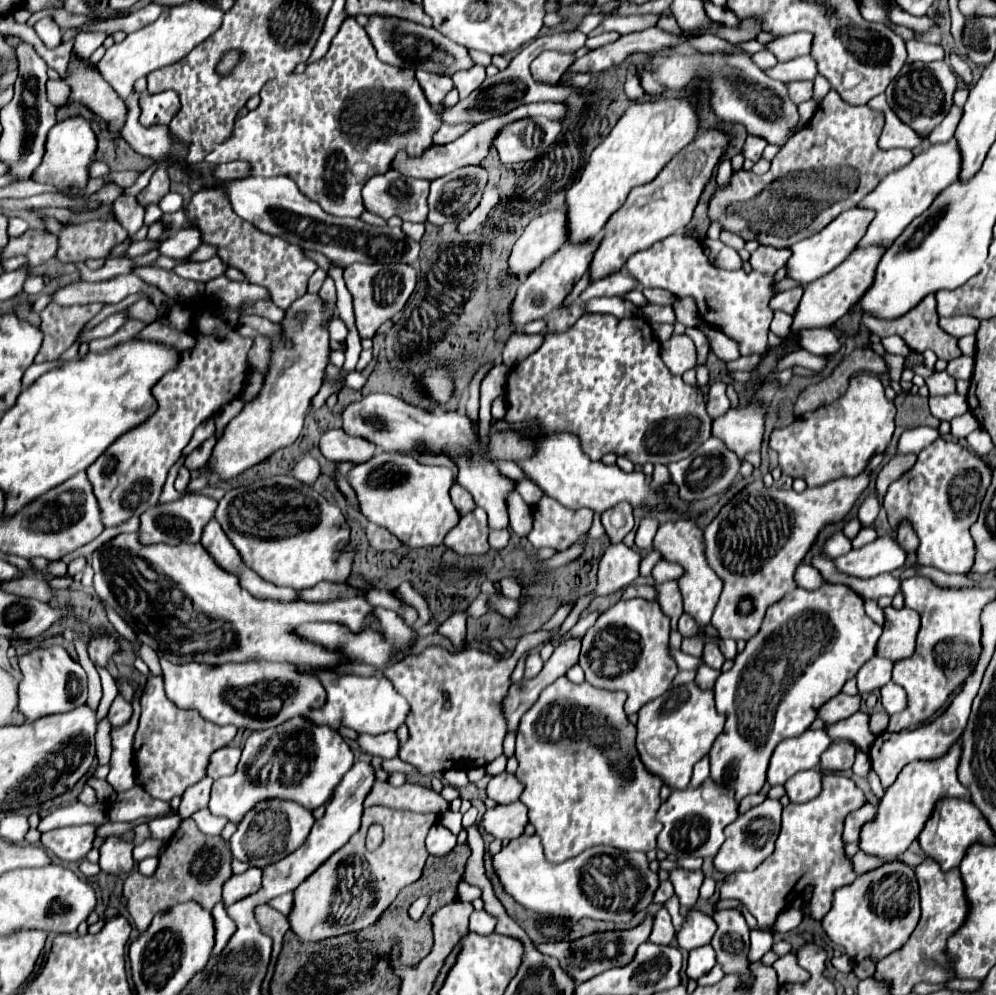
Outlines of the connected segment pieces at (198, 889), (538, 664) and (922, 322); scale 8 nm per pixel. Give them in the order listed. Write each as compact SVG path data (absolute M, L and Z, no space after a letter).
M184 818L168 840L166 850L158 858L158 868L152 876L142 876L140 872L132 872L124 882L124 896L128 900L128 912L140 932L150 926L154 914L172 908L178 902L194 900L208 908L208 904L220 902L222 884L232 874L230 868L232 854L230 846L222 836L206 836L202 834L192 818Z
M536 650L528 652L528 658L526 658L526 672L524 672L524 678L534 678L538 672L542 670L542 658Z
M928 294L918 306L914 306L914 310L910 310L910 314L904 314L902 318L894 318L890 322L886 322L886 320L878 320L878 318L874 318L870 314L864 314L862 322L864 322L864 326L872 334L876 334L880 338L890 336L890 334L898 334L908 344L908 348L914 350L914 352L932 350L938 358L942 358L946 362L948 360L954 360L954 358L958 358L962 354L960 348L958 348L958 344L956 344L958 340L954 336L946 334L944 330L940 330L940 326L938 326L938 314L936 314L936 298L934 298L934 294Z

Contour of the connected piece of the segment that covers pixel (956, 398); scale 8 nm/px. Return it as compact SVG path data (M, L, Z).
M960 394L930 396L928 404L930 404L930 414L938 420L952 420L954 416L960 416L970 410L966 396L960 396Z

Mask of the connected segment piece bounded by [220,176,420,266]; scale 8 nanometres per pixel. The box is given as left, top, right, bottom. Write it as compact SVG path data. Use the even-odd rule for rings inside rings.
M274 176L274 178L242 178L242 180L230 180L220 182L230 196L234 212L254 224L260 232L270 236L280 236L286 242L298 244L306 250L316 250L324 254L326 258L350 266L354 262L366 262L366 264L390 264L390 262L404 262L414 264L418 260L420 244L412 238L408 238L400 228L376 228L362 220L354 218L334 218L326 214L316 202L306 198L292 178L286 176Z

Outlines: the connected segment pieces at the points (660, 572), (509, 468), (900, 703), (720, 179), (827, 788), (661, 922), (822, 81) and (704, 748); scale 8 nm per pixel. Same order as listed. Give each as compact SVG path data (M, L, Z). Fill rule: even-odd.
M660 560L654 568L652 568L652 576L656 582L666 582L666 580L678 580L682 576L682 568L676 562L666 562Z
M497 461L494 462L494 466L498 468L498 472L502 474L502 476L506 476L506 478L526 478L524 476L524 472L518 468L518 465L515 462L511 461Z
M888 682L884 688L882 688L882 706L886 708L888 714L898 714L906 708L906 692L894 684L894 682Z
M724 160L724 162L720 162L720 166L718 166L716 182L718 182L718 186L726 186L726 184L730 184L730 178L732 178L732 168L730 168L730 160Z
M826 774L822 778L822 792L818 798L804 804L788 804L782 810L782 830L778 834L776 850L758 866L758 870L728 874L720 894L722 898L740 900L758 924L772 924L776 916L786 910L808 886L826 888L832 894L836 888L850 884L857 877L852 860L846 856L842 830L850 812L866 804L864 792L846 776Z
M660 908L654 916L654 928L650 934L650 942L654 944L670 944L674 940L674 926L666 908Z
M816 76L816 78L814 78L814 100L820 102L820 100L828 94L828 90L830 90L830 84L826 82L826 78Z
M694 682L682 684L682 686L672 686L666 694L646 702L640 712L638 712L638 738L636 738L636 748L638 754L644 762L644 766L660 776L664 784L668 784L672 790L674 788L686 788L690 778L692 778L692 768L698 760L702 760L708 752L710 746L714 744L716 736L722 732L726 718L716 712L714 708L714 692L712 690L702 690ZM650 738L662 738L670 744L668 754L664 756L650 756L646 750L646 742Z

